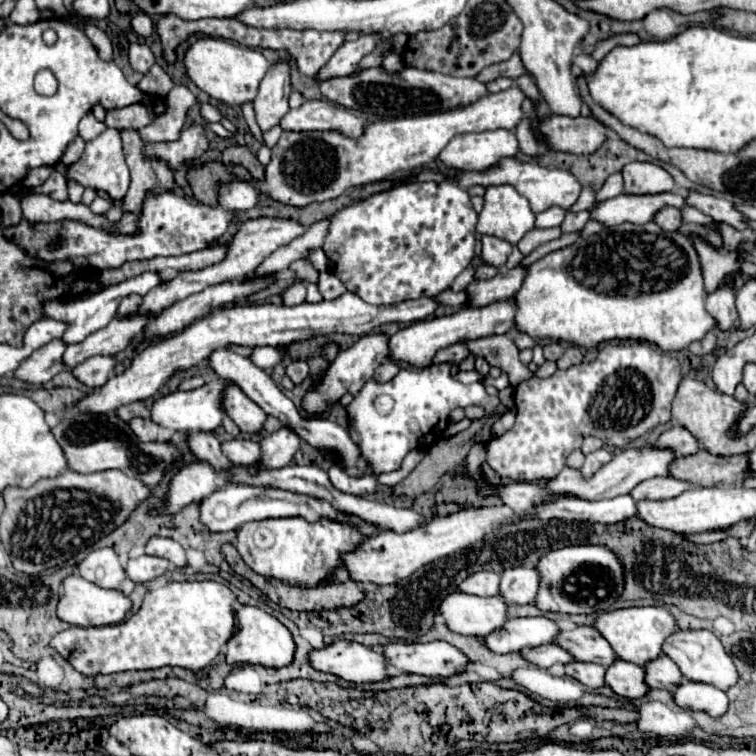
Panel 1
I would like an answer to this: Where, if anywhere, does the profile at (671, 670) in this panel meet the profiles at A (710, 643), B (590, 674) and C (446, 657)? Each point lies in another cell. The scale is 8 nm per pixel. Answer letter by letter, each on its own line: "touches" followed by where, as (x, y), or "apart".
A: touches (675, 663)
B: apart
C: apart

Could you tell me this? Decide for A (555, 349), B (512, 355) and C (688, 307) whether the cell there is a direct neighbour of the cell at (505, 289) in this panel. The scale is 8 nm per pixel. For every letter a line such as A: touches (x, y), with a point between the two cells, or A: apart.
A: apart
B: apart
C: touches (521, 283)

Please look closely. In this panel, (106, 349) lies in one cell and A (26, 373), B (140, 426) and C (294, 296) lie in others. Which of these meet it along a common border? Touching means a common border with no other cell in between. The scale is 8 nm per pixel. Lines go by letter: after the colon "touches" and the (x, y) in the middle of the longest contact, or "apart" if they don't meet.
A: touches (63, 358)
B: apart
C: apart

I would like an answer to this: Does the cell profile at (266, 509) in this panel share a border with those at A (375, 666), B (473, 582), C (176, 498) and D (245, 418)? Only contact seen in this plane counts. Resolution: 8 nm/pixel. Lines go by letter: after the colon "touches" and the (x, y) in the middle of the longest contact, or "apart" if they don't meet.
A: apart
B: apart
C: touches (207, 495)
D: apart

